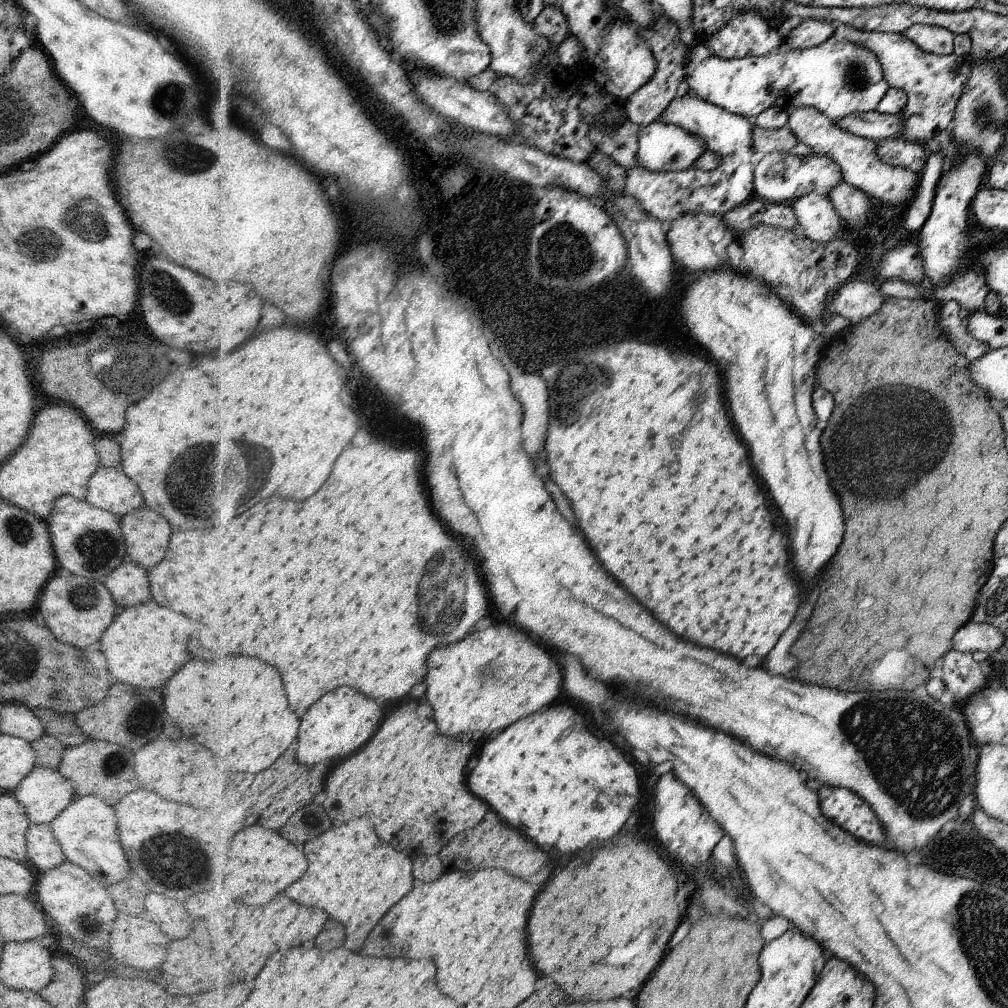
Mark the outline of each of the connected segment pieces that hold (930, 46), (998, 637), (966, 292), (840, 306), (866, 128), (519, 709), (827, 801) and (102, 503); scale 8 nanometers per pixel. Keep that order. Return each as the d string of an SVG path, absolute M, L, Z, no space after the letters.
M913 24L903 33L924 52L938 55L949 55L954 52L954 38L956 34L950 32L947 28Z
M970 622L960 628L960 636L956 636L954 649L960 652L998 652L1006 642L1004 631L991 624Z
M970 267L964 272L961 271L960 274L952 276L952 280L942 288L936 288L934 284L929 284L927 281L915 285L926 286L933 292L935 299L940 302L955 300L960 305L963 317L982 310L986 295L989 293L984 274L972 270Z
M854 280L836 290L832 296L832 311L844 316L849 326L854 326L878 312L886 297L877 283Z
M878 111L842 116L835 123L838 128L846 130L852 136L861 136L874 141L900 137L902 132L899 115L887 115Z
M494 624L486 630L468 634L460 644L438 648L428 658L428 666L428 670L432 670L426 678L427 701L435 711L434 717L440 732L446 736L461 737L476 730L484 730L486 734L504 730L516 720L550 706L556 700L562 686L562 672L554 658L548 654L548 650L532 642L532 638L522 630L508 624Z
M822 786L820 796L822 792L830 792L824 798L824 814L830 820L844 824L844 828L848 828L852 836L860 836L860 840L864 838L868 840L868 844L882 844L886 840L884 826L876 818L868 802L864 802L860 796L846 788Z
M121 465L100 466L88 482L86 500L96 508L121 517L144 507L140 488L124 474Z

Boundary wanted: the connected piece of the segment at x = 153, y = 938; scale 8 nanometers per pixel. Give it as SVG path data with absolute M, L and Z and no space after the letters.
M118 914L113 922L112 934L107 944L110 945L110 954L118 962L138 972L152 970L152 968L158 969L168 956L170 941L170 938L154 922L146 920L143 916Z

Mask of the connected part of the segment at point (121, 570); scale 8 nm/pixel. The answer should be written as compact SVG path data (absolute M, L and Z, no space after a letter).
M126 559L102 581L119 609L144 604L151 599L149 570Z

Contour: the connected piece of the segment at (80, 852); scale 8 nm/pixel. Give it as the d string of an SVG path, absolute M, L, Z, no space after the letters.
M92 795L75 797L68 805L68 808L66 808L62 814L58 814L58 818L54 818L49 825L52 832L54 832L54 836L56 836L56 840L60 843L65 858L84 868L92 878L101 882L105 887L119 883L132 872L118 834L115 807L106 804L105 800L101 796Z

